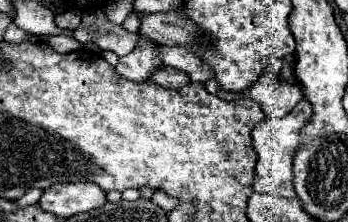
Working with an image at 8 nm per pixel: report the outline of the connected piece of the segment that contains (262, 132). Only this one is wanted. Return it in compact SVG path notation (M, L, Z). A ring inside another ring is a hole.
M301 100L289 116L285 118L266 118L263 122L259 122L251 136L253 136L253 148L257 152L257 168L255 168L255 180L253 180L253 190L255 192L275 192L287 198L297 198L295 190L293 190L293 150L299 148L299 130L303 128L303 124L309 122L311 116L311 104L307 100Z

